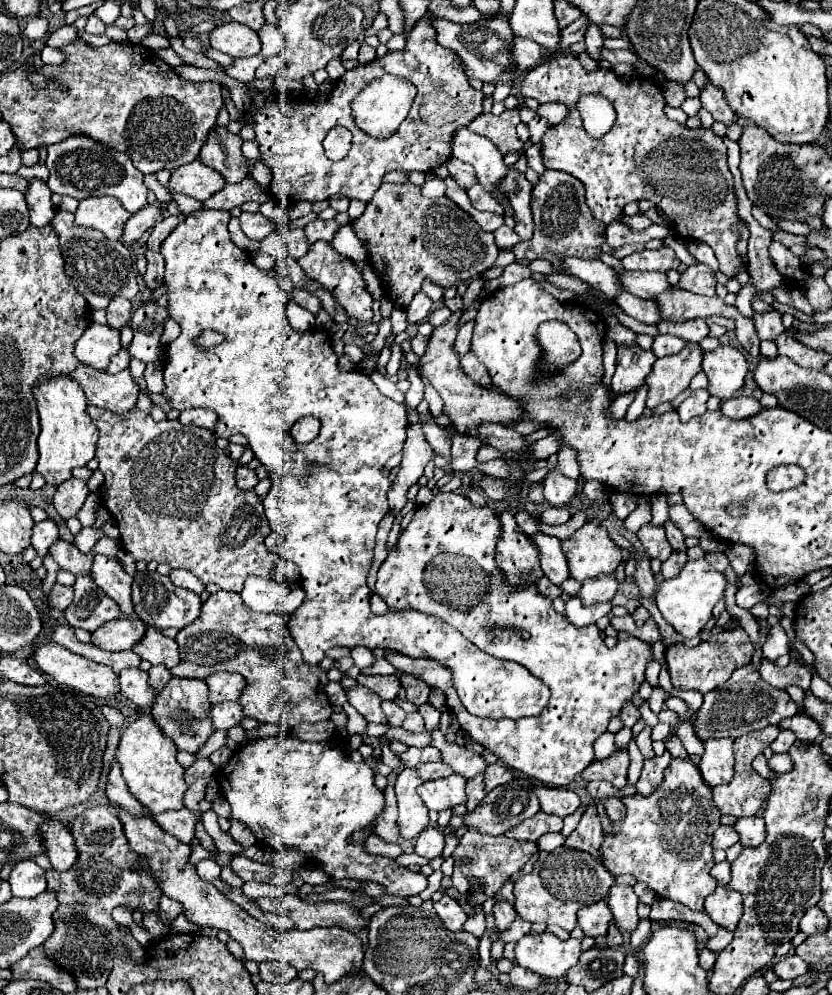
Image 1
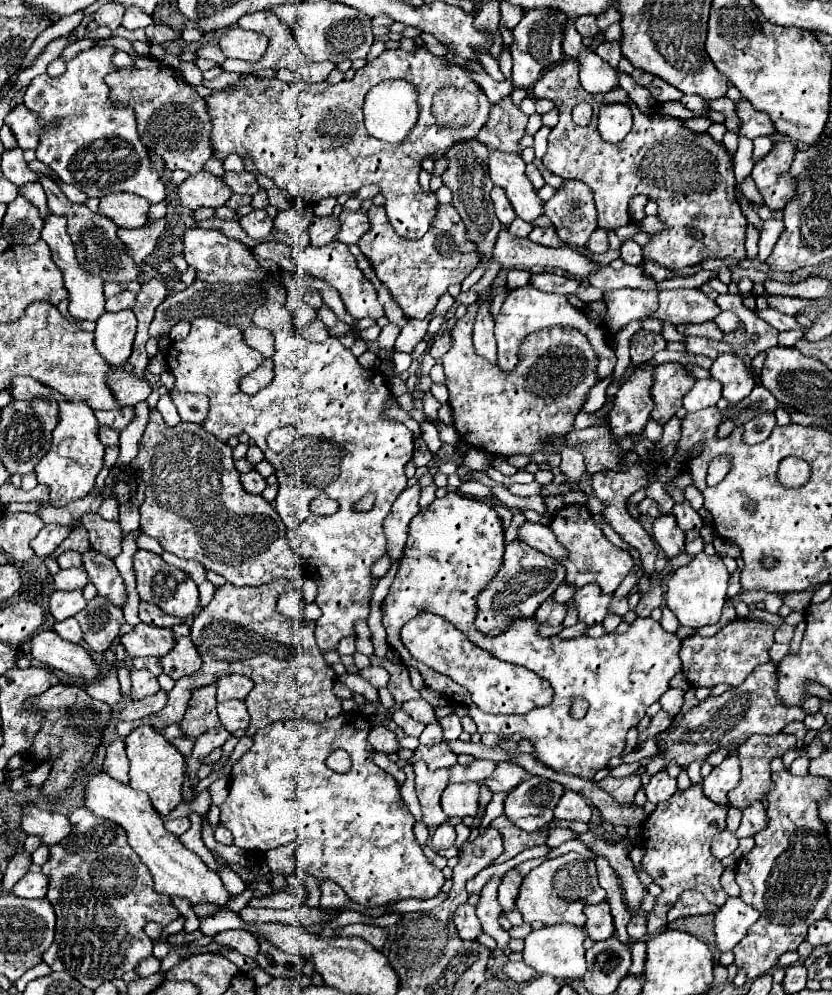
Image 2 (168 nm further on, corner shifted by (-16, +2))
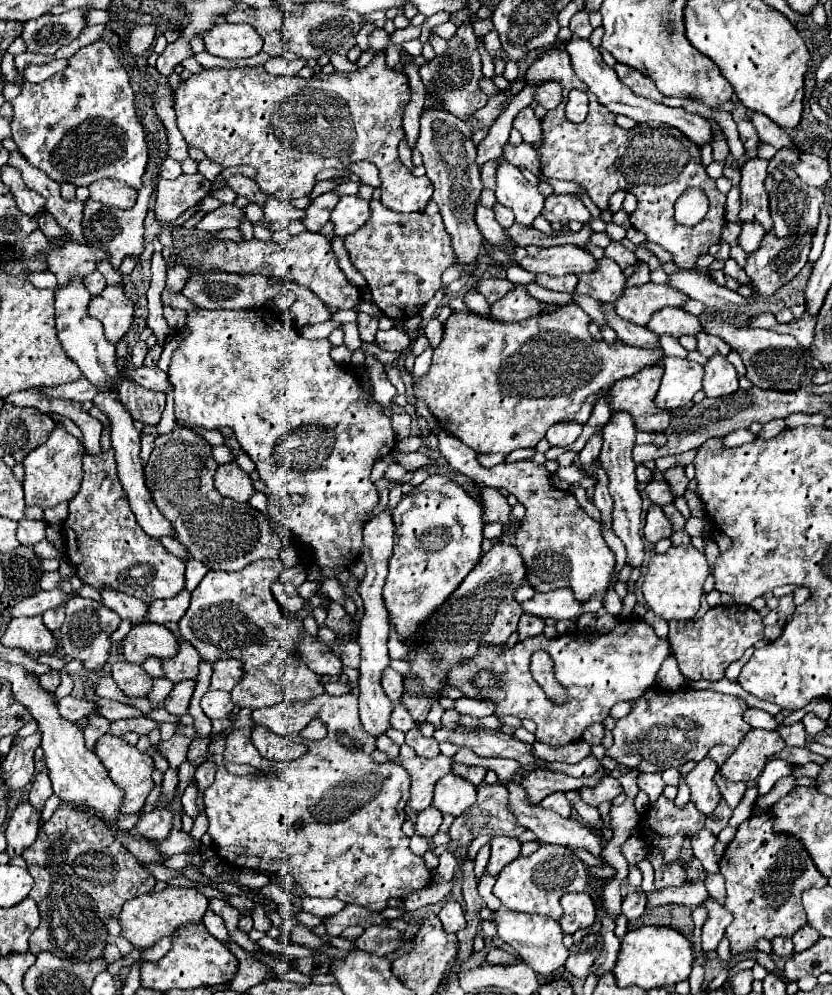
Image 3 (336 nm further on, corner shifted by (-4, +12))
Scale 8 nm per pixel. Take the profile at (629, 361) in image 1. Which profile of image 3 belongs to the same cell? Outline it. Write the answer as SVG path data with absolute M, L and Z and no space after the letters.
M616 411L616 413L612 413L612 419L602 429L604 447L602 447L602 453L600 453L600 463L602 463L602 469L608 473L608 491L610 491L612 499L614 499L614 511L612 511L614 533L626 545L626 551L628 551L626 563L630 563L632 567L638 567L638 565L642 565L644 547L642 547L642 537L640 537L642 499L640 499L640 493L636 489L636 475L634 475L636 463L632 461L634 437L636 437L634 417L628 411Z

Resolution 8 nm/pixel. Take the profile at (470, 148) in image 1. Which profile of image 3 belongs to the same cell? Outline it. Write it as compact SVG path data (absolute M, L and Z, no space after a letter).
M504 157L496 159L498 171L496 171L496 199L504 207L510 207L516 215L516 223L532 225L534 217L542 211L544 197L536 189L536 185L530 185L518 167L510 165Z

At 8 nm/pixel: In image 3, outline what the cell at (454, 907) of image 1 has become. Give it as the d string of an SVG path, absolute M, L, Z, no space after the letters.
M446 901L446 905L444 905L442 911L438 913L438 917L440 917L446 933L458 933L460 929L466 927L464 909L460 907L458 901Z

